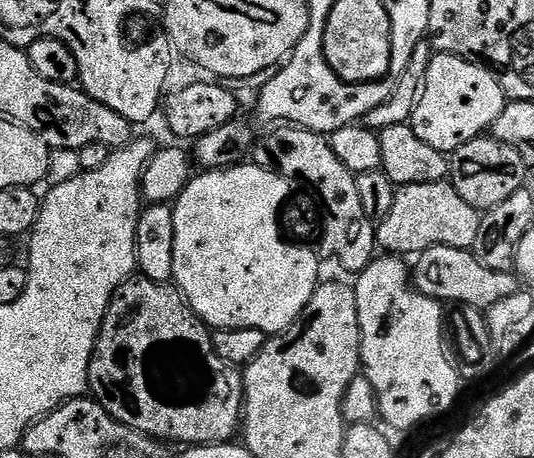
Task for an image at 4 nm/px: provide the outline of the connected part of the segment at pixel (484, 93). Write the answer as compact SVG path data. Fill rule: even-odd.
M436 54L428 63L410 123L422 142L434 146L434 150L451 154L466 146L466 142L485 135L498 114L502 114L505 103L504 91L492 69L460 56Z

